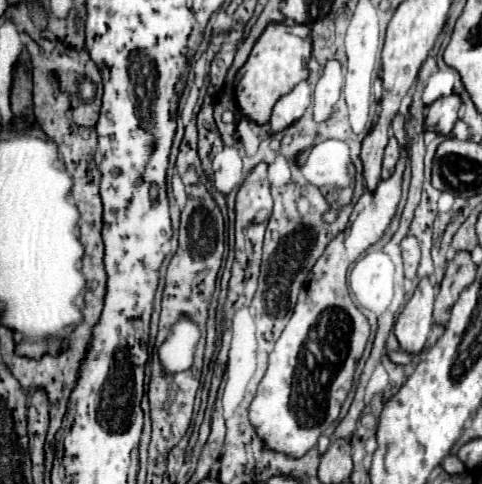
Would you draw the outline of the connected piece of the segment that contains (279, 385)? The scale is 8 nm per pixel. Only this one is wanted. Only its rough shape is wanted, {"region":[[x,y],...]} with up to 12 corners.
{"region":[[409,146],[301,288],[249,406],[303,456],[339,416],[371,332],[347,268],[401,200]]}

